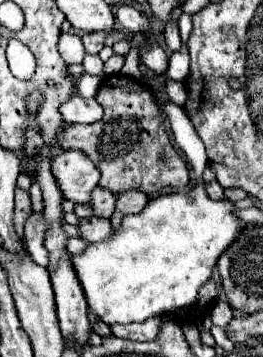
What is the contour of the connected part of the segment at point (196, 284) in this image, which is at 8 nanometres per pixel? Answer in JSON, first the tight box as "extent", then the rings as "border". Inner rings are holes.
{"extent":[70,101,242,325],"border":[[[170,101],[162,103],[162,109],[172,121],[174,140],[196,171],[198,183],[188,193],[170,193],[148,201],[144,211],[124,217],[120,229],[108,239],[70,257],[90,311],[106,325],[140,323],[194,303],[198,289],[210,279],[214,263],[234,241],[234,235],[242,231],[234,215],[234,203],[228,199],[212,201],[206,195],[202,175],[208,157],[186,111]]]}

